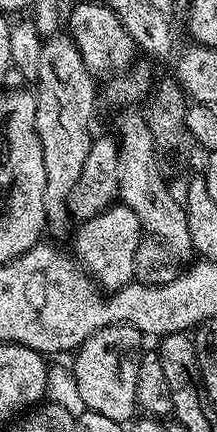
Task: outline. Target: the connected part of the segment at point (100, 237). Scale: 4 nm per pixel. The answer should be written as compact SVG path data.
M111 204L96 216L85 219L79 226L82 227L73 231L72 239L74 238L73 253L82 269L103 291L113 292L121 286L130 285L134 281L136 248L144 237L140 220L136 220L136 212L121 204Z

